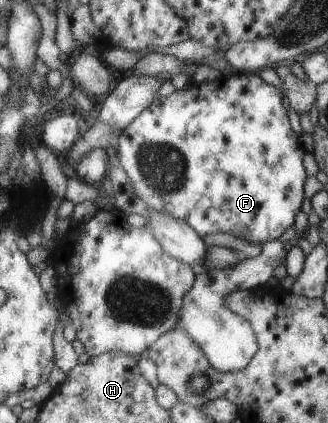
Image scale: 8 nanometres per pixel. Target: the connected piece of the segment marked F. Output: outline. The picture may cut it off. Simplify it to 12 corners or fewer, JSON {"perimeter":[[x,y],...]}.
{"perimeter":[[258,75],[155,99],[118,141],[207,240],[291,233],[306,149]]}

